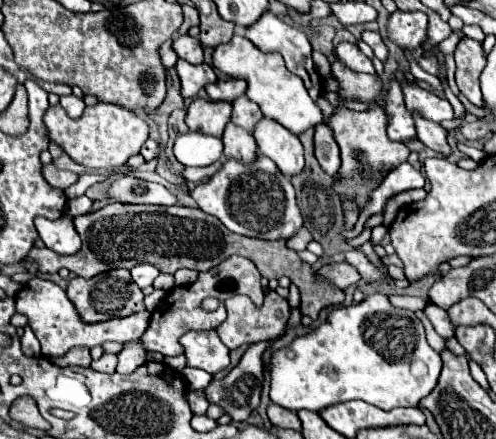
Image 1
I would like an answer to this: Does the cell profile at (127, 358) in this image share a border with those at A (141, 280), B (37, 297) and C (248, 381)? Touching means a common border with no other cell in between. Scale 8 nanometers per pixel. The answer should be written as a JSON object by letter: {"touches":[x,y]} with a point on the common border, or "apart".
{"A":"apart","B":{"touches":[132,340]},"C":"apart"}

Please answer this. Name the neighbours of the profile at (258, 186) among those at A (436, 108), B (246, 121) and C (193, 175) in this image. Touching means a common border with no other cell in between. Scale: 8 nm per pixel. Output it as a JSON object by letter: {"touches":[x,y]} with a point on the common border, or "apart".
{"A":"apart","B":"apart","C":{"touches":[211,175]}}

